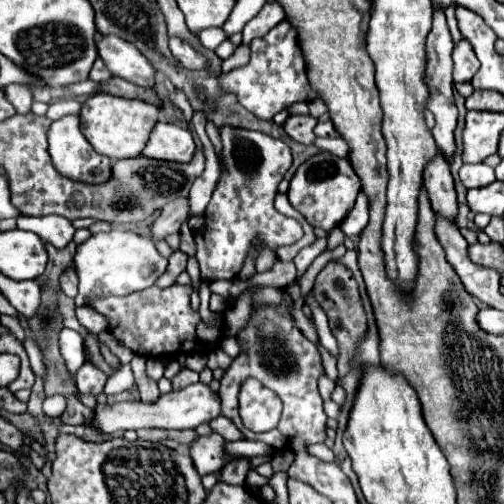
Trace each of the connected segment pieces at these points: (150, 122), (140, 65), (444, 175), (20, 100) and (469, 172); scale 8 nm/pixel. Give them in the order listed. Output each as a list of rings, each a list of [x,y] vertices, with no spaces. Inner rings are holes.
[[[96,93],[82,103],[80,129],[82,135],[92,143],[94,151],[118,161],[128,157],[138,157],[146,145],[152,127],[158,121],[158,107],[142,103],[138,99],[122,99],[110,93]]]
[[[98,35],[96,47],[114,77],[142,87],[154,87],[154,69],[132,43],[126,43],[126,39],[118,39],[116,35]]]
[[[434,155],[434,159],[430,159],[430,163],[426,165],[424,185],[428,189],[432,209],[436,213],[442,213],[444,217],[456,219],[458,203],[450,175],[450,163],[446,163],[446,159],[440,159],[440,155]]]
[[[8,85],[4,93],[6,93],[6,99],[10,99],[10,103],[14,105],[18,113],[30,113],[32,93],[24,85]]]
[[[478,163],[478,165],[462,165],[460,181],[466,189],[472,189],[472,187],[486,187],[486,185],[494,183],[496,177],[494,177],[492,167]]]

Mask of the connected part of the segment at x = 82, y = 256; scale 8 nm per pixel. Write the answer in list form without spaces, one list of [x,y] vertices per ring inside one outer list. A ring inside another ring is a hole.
[[[110,231],[92,235],[88,241],[76,247],[74,269],[80,279],[75,304],[86,305],[88,299],[100,299],[108,295],[130,295],[152,287],[154,281],[166,271],[168,261],[156,251],[156,245],[150,237],[136,235],[132,231]]]

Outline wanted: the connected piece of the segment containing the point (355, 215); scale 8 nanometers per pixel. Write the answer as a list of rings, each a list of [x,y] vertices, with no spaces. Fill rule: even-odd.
[[[360,193],[354,209],[348,213],[348,217],[338,227],[344,231],[346,237],[354,237],[354,235],[362,233],[366,223],[368,223],[368,199],[366,199],[364,193]]]

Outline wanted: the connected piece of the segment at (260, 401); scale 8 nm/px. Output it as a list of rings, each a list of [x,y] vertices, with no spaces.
[[[247,379],[240,389],[240,417],[242,423],[254,431],[264,433],[278,425],[282,415],[282,401],[274,391],[266,389],[258,379]]]

